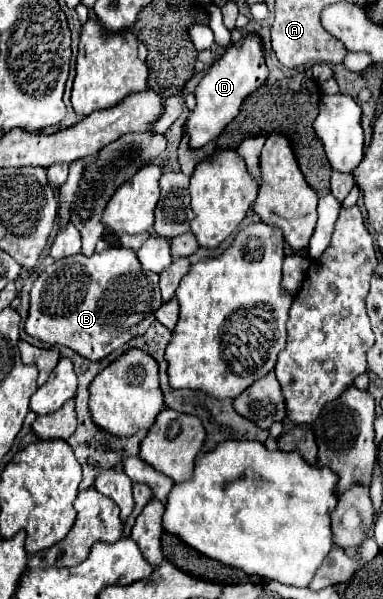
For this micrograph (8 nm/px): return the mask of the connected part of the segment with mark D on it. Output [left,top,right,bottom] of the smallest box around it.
[185,34,267,148]

